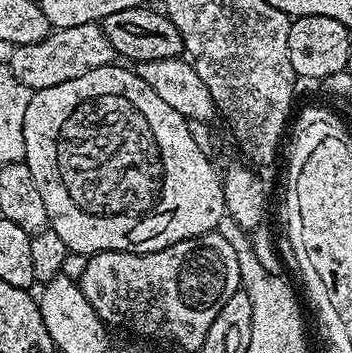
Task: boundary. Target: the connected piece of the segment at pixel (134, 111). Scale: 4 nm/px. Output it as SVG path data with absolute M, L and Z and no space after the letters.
M104 68L85 72L77 80L65 80L63 86L45 88L32 93L29 108L25 108L25 128L23 129L23 157L33 172L33 184L37 184L37 192L41 192L41 200L45 200L45 212L50 229L65 240L68 251L76 254L100 254L106 250L124 250L134 254L157 252L161 248L169 248L186 238L196 238L198 234L209 234L216 229L217 223L225 212L223 205L223 180L217 176L208 159L200 155L197 140L191 139L191 122L181 116L181 112L173 112L159 97L151 93L151 89L143 84L134 69L115 70Z

